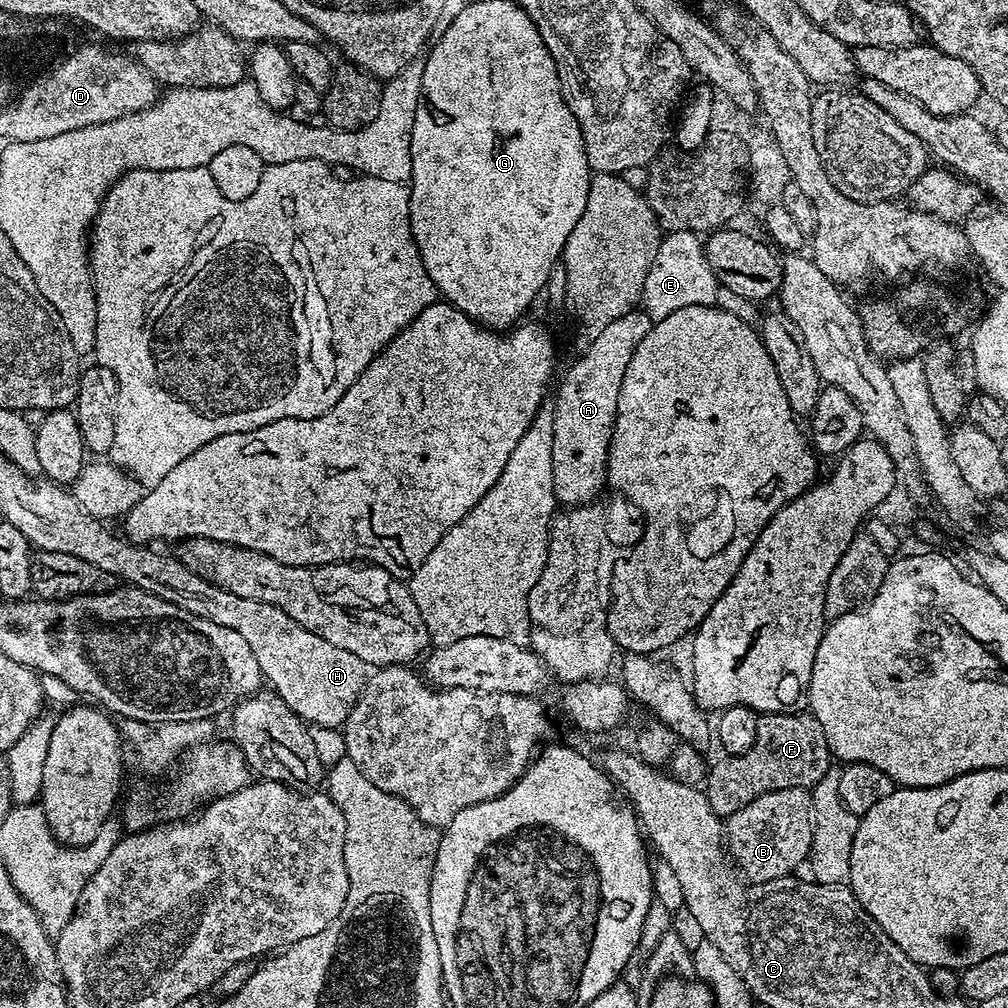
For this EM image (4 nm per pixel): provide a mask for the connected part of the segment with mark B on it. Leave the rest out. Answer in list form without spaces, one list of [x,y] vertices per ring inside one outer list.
[[[783,788],[762,794],[730,814],[722,824],[726,852],[752,884],[768,884],[788,876],[808,859],[812,848],[812,798],[805,789]]]

